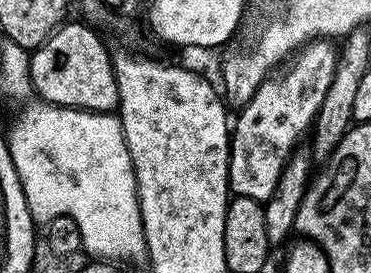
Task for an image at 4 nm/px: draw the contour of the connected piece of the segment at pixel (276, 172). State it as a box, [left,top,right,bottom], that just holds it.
[230,41,338,201]

